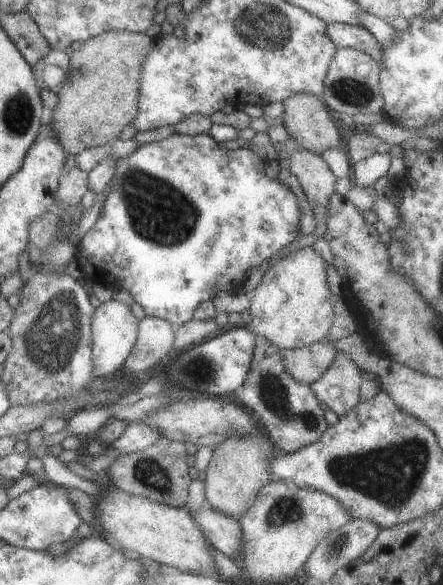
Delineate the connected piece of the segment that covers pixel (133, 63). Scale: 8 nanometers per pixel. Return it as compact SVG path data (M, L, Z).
M109 30L81 41L79 50L69 55L68 74L58 91L58 102L45 117L48 129L68 155L76 156L86 149L108 144L132 123L138 104L142 61L152 49L153 41L145 32Z

